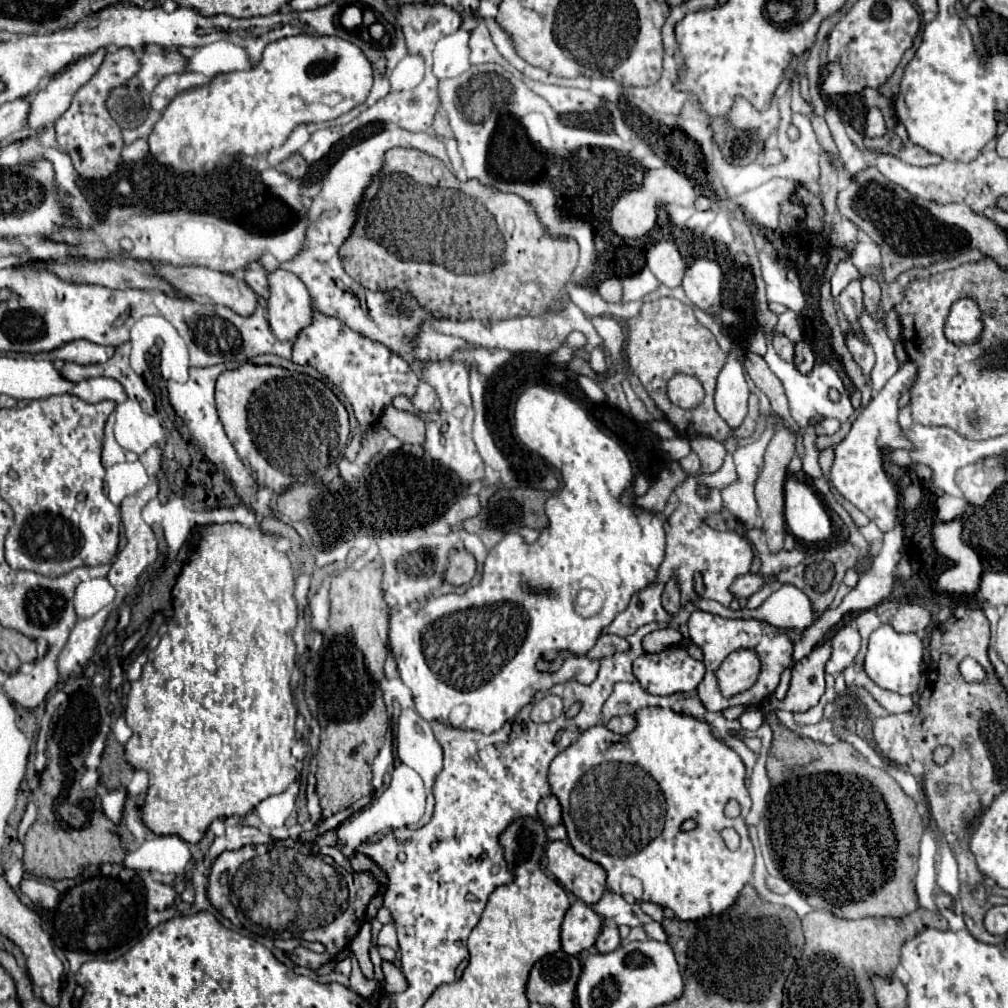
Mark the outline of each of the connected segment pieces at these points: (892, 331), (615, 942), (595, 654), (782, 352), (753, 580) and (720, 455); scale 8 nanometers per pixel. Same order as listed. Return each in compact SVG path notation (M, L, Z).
M892 309L888 315L886 315L886 333L888 337L894 341L894 345L898 345L902 341L902 335L900 335L900 321L898 321L898 315L896 311Z
M606 923L594 947L598 949L598 953L608 953L608 951L614 951L618 945L620 945L618 927L614 923Z
M600 635L594 649L588 653L590 659L602 659L602 657L608 657L608 655L614 655L618 651L628 651L630 645L626 639L622 637L616 637L616 635Z
M774 335L772 345L774 345L776 353L778 353L784 361L792 361L792 359L794 359L794 343L792 343L788 337L784 337L784 335Z
M742 575L740 579L736 579L734 583L732 583L732 587L730 587L730 591L732 591L732 595L736 597L736 599L740 599L740 597L750 597L752 593L756 593L760 587L764 587L764 583L766 583L766 577L764 575Z
M698 436L690 440L690 445L700 457L700 473L714 473L722 467L726 455L724 444L708 436Z

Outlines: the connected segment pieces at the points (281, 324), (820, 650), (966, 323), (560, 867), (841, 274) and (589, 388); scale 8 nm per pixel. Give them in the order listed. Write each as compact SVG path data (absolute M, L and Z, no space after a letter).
M278 269L268 273L270 299L268 321L278 341L292 341L304 327L312 323L312 303L308 289L296 275Z
M820 645L808 657L796 661L792 665L792 681L784 701L770 697L770 701L762 707L764 713L784 709L784 711L808 711L818 705L818 699L824 693L824 665L830 659L830 647Z
M960 299L952 305L946 321L946 337L956 343L976 343L982 333L982 315L972 299Z
M552 841L546 847L546 871L588 905L600 901L606 891L606 871L578 855L568 841Z
M838 261L836 269L834 269L834 275L830 279L830 285L832 285L832 295L838 297L840 291L852 281L852 279L860 279L858 275L858 269L850 263L850 261Z
M578 377L578 385L582 387L582 391L584 391L594 403L604 403L604 401L606 401L606 393L602 391L602 387L600 387L596 381L592 381L592 379L588 379L588 377Z

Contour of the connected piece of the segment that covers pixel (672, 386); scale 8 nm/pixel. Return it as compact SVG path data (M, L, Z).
M674 375L668 381L668 397L674 405L682 409L694 409L704 399L702 383L690 375Z

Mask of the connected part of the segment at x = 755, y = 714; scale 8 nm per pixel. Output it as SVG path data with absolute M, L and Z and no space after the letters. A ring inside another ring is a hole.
M748 709L748 711L744 711L744 713L740 716L740 722L744 729L749 729L750 731L756 731L762 723L764 723L764 719L762 719L762 713L760 713L760 709Z

